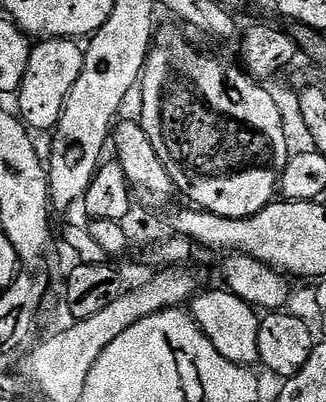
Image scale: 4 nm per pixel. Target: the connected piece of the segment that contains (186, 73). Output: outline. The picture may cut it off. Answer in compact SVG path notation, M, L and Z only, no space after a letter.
M164 36L161 40L159 37L153 43L148 53L148 62L142 73L142 79L138 84L138 96L140 92L140 116L138 115L138 122L146 130L146 138L150 138L150 146L154 146L162 166L166 166L166 174L170 174L173 189L177 193L181 192L188 199L185 201L189 205L231 220L250 218L262 211L267 204L273 203L277 199L280 176L284 172L284 167L288 165L290 155L288 140L284 137L284 116L280 113L275 98L264 89L267 87L263 83L249 78L239 67L237 68L231 68L230 65L223 64L222 61L215 60L212 56L203 56L202 53L196 52L195 46L190 41L183 40L180 36Z

